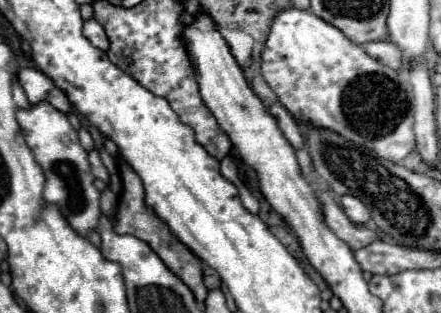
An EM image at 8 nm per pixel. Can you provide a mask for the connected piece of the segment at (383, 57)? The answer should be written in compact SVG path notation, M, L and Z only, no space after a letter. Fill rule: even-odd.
M373 41L373 43L367 43L365 51L373 59L381 61L383 65L387 65L387 67L391 67L395 71L401 67L401 51L391 41Z

